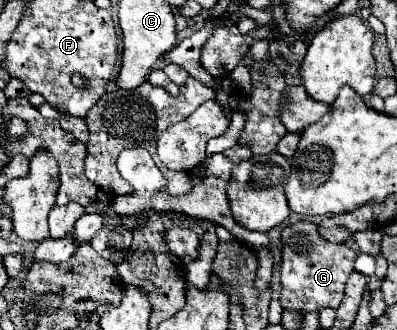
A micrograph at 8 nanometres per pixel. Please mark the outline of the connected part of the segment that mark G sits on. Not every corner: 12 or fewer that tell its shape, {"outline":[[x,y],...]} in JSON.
{"outline":[[314,222],[280,230],[284,310],[336,308],[356,252]]}

